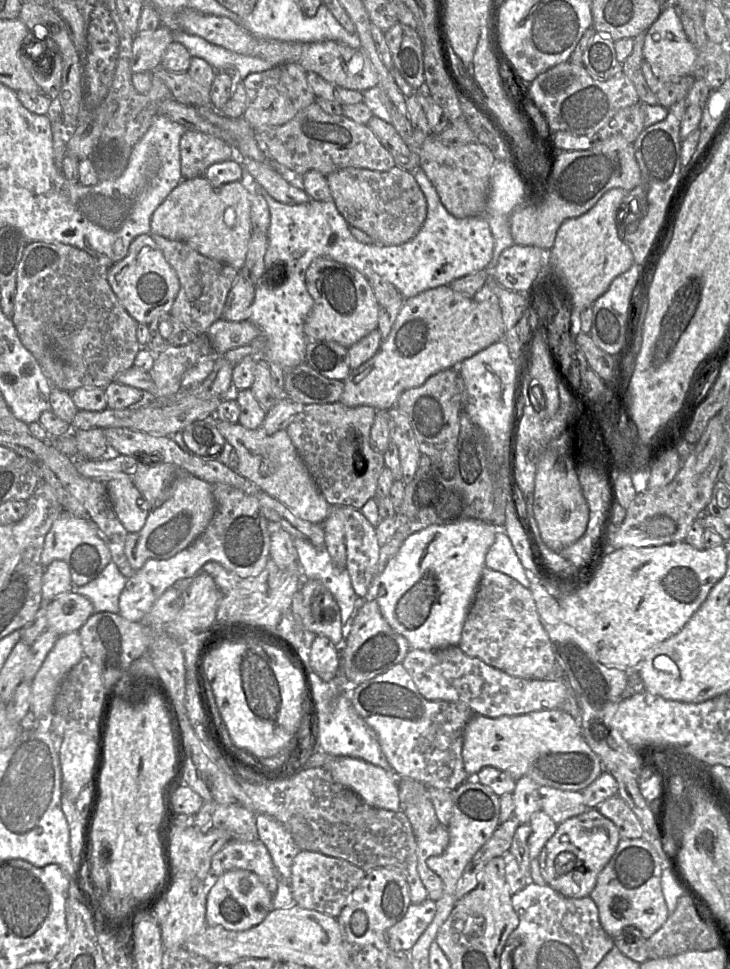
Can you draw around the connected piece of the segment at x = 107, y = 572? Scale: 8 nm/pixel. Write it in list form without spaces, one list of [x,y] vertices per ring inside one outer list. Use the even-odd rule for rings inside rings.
[[[111,561],[97,578],[84,586],[73,584],[71,591],[88,598],[93,604],[94,613],[119,613],[119,597],[126,582],[127,578]]]

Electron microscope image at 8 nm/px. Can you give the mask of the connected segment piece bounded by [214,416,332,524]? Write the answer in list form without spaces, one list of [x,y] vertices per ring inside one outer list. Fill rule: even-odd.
[[[215,416],[214,425],[224,437],[225,441],[231,444],[234,451],[236,451],[239,458],[237,472],[242,477],[254,483],[259,489],[271,497],[279,500],[299,518],[315,524],[322,524],[325,521],[332,506],[327,502],[310,475],[286,430],[279,430],[274,434],[269,435],[262,428],[247,429],[239,423],[222,421]]]

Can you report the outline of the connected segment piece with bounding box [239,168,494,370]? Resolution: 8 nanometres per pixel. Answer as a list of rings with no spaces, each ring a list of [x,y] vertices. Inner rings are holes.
[[[418,168],[413,172],[426,202],[426,219],[418,233],[409,241],[394,246],[378,243],[364,244],[350,232],[350,225],[338,211],[334,201],[317,201],[310,199],[301,204],[283,204],[272,198],[244,173],[242,185],[250,193],[260,193],[266,200],[270,214],[267,231],[268,246],[264,256],[265,277],[255,288],[254,300],[250,307],[249,319],[258,327],[260,336],[265,339],[266,347],[260,359],[275,362],[284,370],[290,369],[305,361],[308,340],[304,333],[304,323],[313,308],[313,299],[307,291],[305,274],[318,257],[328,257],[339,263],[352,267],[364,276],[378,274],[395,286],[404,299],[412,298],[419,293],[442,285],[449,285],[454,280],[486,269],[493,256],[494,238],[485,214],[466,218],[456,218],[442,204],[436,188],[425,172]]]

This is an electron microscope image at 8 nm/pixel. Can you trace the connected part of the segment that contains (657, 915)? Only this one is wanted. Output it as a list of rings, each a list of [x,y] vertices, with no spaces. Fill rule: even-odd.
[[[621,838],[618,846],[616,848],[615,853],[609,860],[609,862],[606,864],[606,866],[603,868],[603,870],[599,873],[596,881],[596,885],[594,889],[592,890],[591,894],[589,895],[590,898],[595,902],[598,908],[598,913],[599,913],[599,921],[604,929],[604,931],[613,939],[618,938],[621,935],[622,930],[625,927],[635,927],[638,929],[641,934],[642,938],[648,939],[650,938],[658,929],[660,929],[663,924],[666,922],[669,912],[668,908],[663,896],[662,892],[662,887],[661,887],[661,876],[663,872],[663,864],[662,864],[662,859],[659,857],[658,853],[656,850],[651,846],[651,844],[646,841],[645,839],[641,838],[636,838],[636,839],[629,839],[629,838]]]

